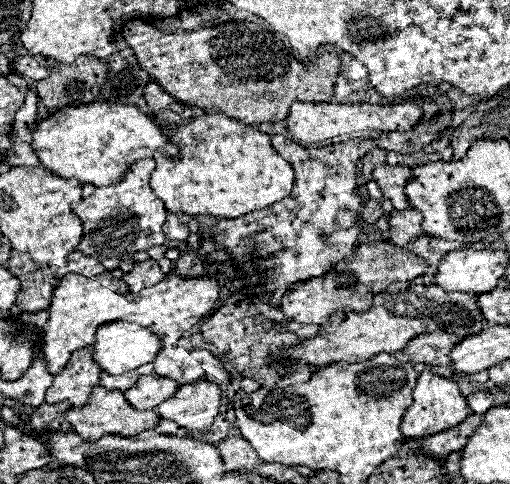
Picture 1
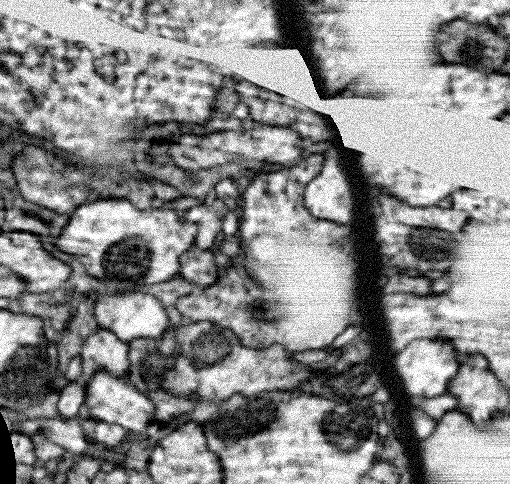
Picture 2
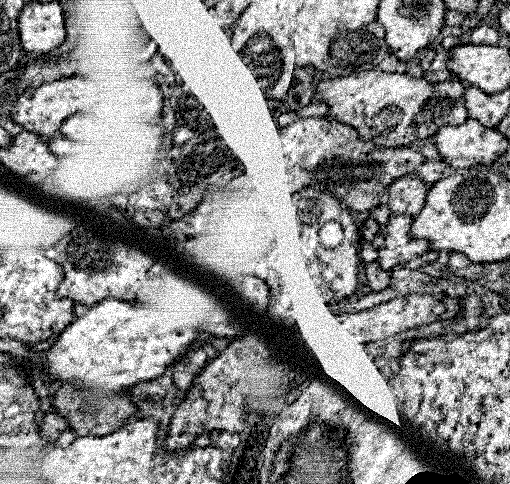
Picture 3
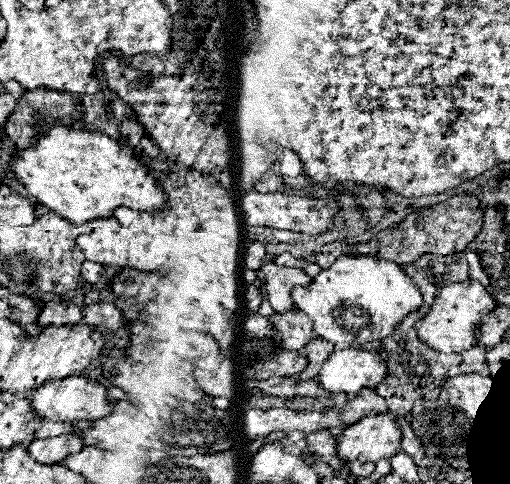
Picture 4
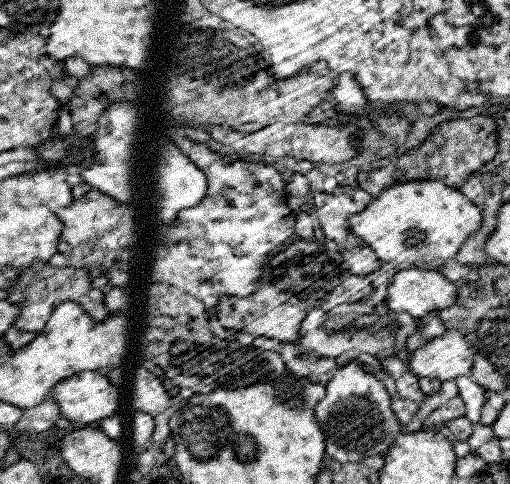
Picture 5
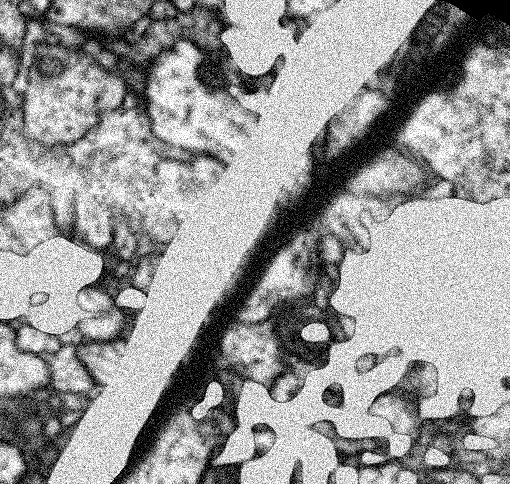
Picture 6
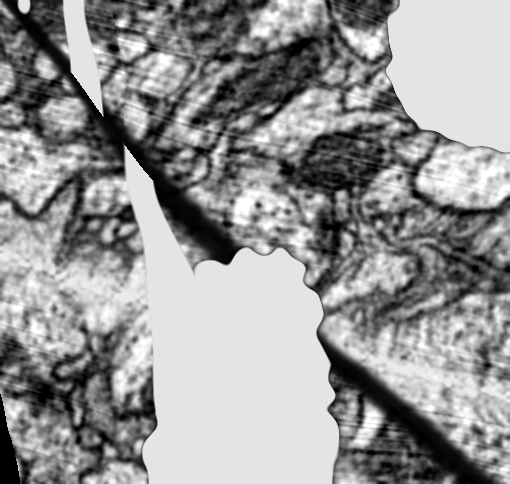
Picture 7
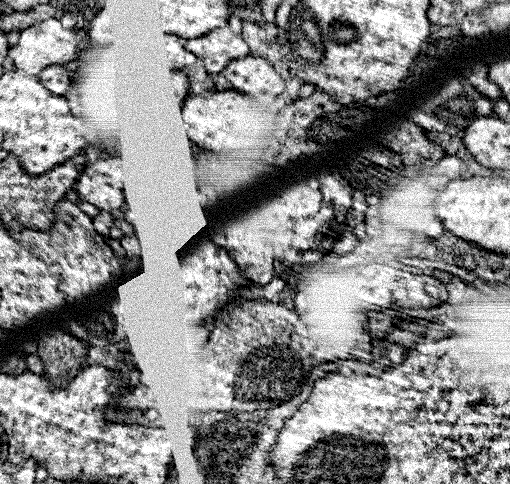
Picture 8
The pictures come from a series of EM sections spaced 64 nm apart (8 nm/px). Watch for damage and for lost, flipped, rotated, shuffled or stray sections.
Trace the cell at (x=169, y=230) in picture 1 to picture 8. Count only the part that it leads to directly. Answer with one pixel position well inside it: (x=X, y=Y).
(x=134, y=245)

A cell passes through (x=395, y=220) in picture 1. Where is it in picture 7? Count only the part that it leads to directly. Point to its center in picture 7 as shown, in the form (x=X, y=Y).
(x=413, y=147)

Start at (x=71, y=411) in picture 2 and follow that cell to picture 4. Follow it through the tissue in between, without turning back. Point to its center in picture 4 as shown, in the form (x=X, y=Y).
(x=401, y=466)

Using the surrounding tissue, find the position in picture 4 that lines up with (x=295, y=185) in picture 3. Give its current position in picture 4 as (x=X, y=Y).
(x=214, y=339)

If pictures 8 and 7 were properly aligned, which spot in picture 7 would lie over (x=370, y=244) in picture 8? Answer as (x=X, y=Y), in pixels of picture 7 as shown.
(x=363, y=233)

